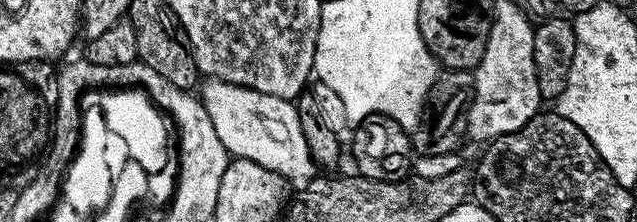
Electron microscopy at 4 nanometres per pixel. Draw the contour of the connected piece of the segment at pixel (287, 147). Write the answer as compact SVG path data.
M207 79L202 85L201 100L209 119L213 119L213 131L232 158L261 163L261 167L269 167L292 182L316 176L317 162L309 143L305 143L299 110L292 102L228 81Z

